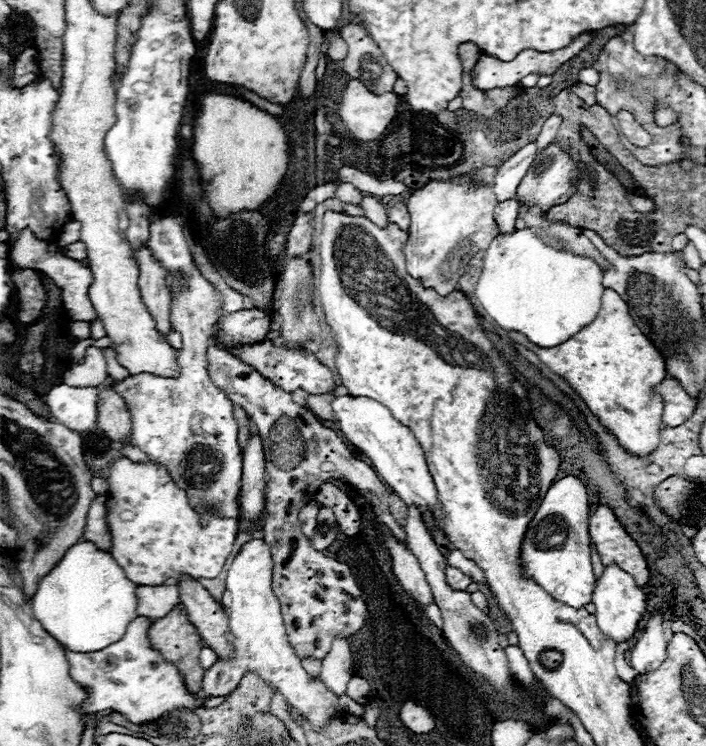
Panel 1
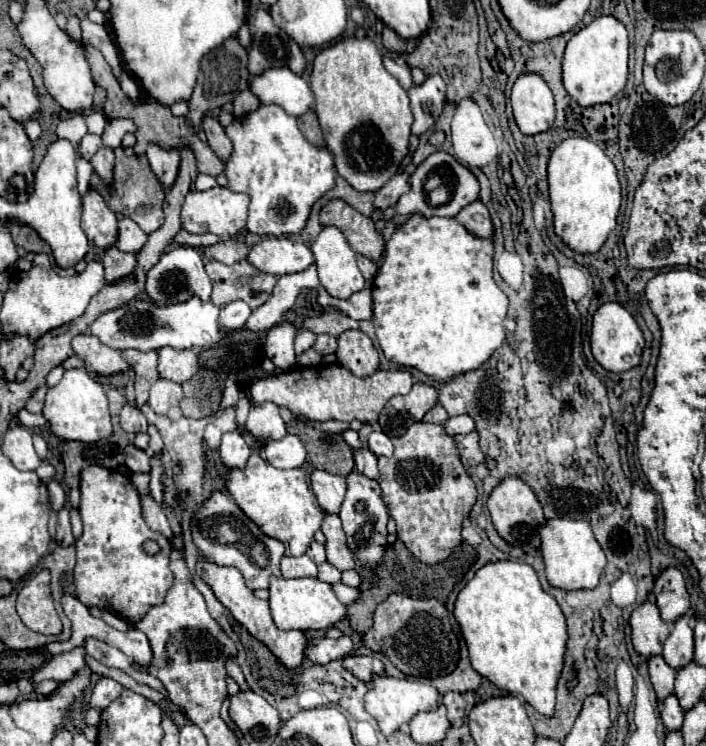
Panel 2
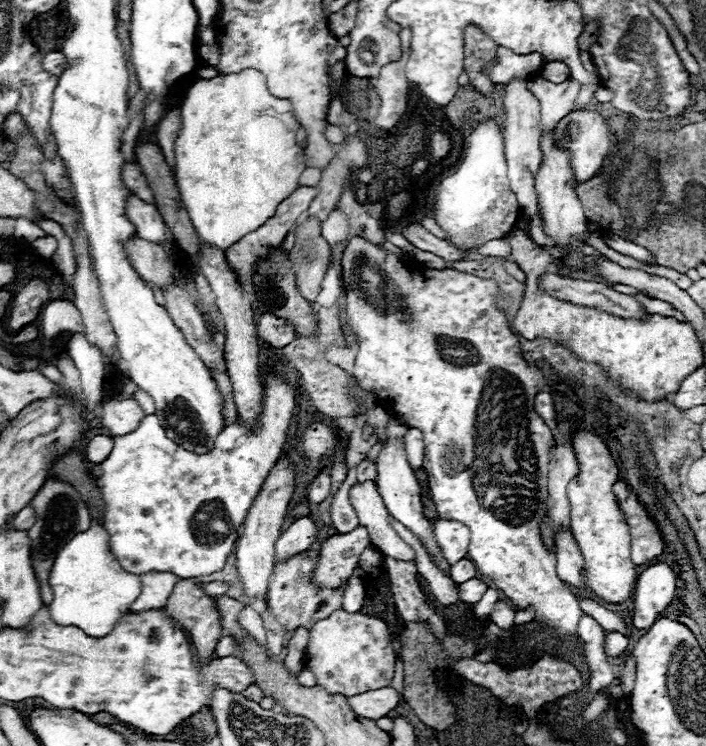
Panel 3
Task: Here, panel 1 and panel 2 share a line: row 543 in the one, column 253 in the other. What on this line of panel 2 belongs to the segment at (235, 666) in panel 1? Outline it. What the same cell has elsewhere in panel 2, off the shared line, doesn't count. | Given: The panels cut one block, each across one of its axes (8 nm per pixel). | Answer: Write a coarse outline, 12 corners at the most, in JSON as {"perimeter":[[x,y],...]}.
{"perimeter":[[266,238],[248,262],[274,276],[306,270],[314,254],[290,238]]}

